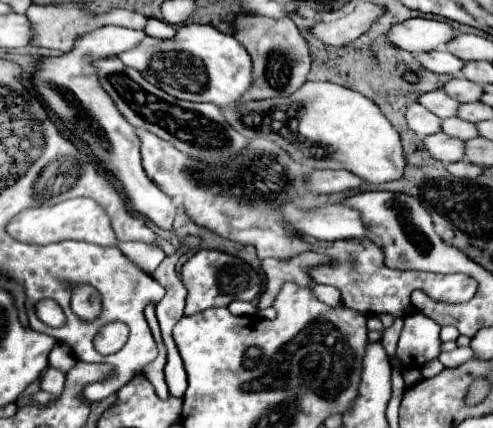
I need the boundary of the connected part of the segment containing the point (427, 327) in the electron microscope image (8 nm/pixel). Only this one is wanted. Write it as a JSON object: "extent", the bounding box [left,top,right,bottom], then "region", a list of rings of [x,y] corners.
{"extent":[397,312,441,368],"region":[[[421,312],[405,316],[405,326],[397,344],[397,358],[407,368],[423,366],[441,354],[439,324]]]}

